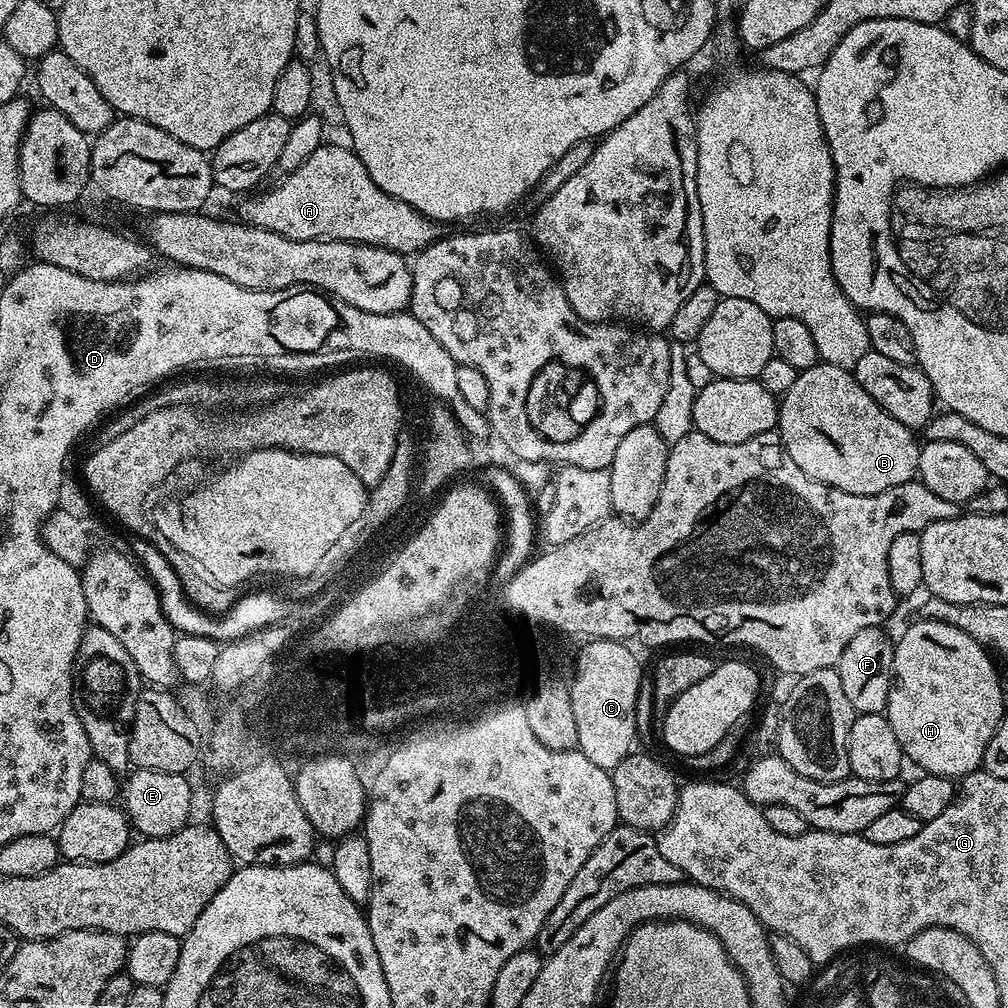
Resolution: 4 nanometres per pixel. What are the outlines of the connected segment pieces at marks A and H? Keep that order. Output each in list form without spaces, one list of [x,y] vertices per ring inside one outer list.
[[[324,142],[310,154],[310,158],[302,166],[277,182],[276,186],[260,196],[252,194],[241,199],[244,201],[238,208],[237,217],[243,223],[282,234],[291,240],[348,240],[351,244],[373,244],[401,254],[421,252],[426,245],[441,239],[441,225],[414,210],[414,206],[386,194],[386,190],[379,188],[351,147],[344,145],[343,148],[340,144]]]
[[[917,619],[917,624],[912,624],[900,636],[900,641],[895,641],[892,649],[892,688],[888,691],[888,707],[886,715],[890,726],[894,730],[894,738],[898,738],[900,748],[904,751],[905,757],[912,760],[929,776],[946,776],[949,778],[963,778],[970,773],[977,771],[983,765],[986,746],[990,746],[990,738],[998,730],[1000,720],[1006,714],[1004,708],[1004,688],[1000,685],[1000,676],[996,673],[997,661],[990,655],[989,649],[980,644],[966,630],[958,630],[958,626],[950,626],[946,622],[937,620]]]

